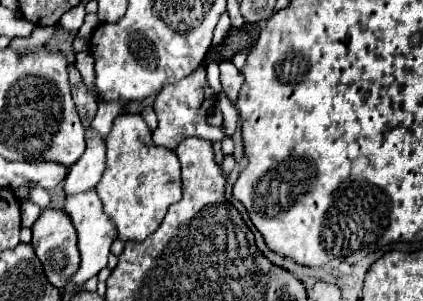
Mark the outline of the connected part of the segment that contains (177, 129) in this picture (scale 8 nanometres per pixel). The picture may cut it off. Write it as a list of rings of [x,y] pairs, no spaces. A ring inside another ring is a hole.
[[[200,65],[196,73],[190,73],[188,77],[184,77],[180,85],[166,85],[154,101],[154,111],[158,115],[158,127],[152,133],[152,141],[168,149],[176,149],[176,145],[180,145],[180,141],[188,137],[200,137],[212,143],[222,141],[225,138],[222,135],[222,128],[208,125],[208,115],[214,107],[214,101],[216,101],[216,95],[210,91],[204,65]]]

